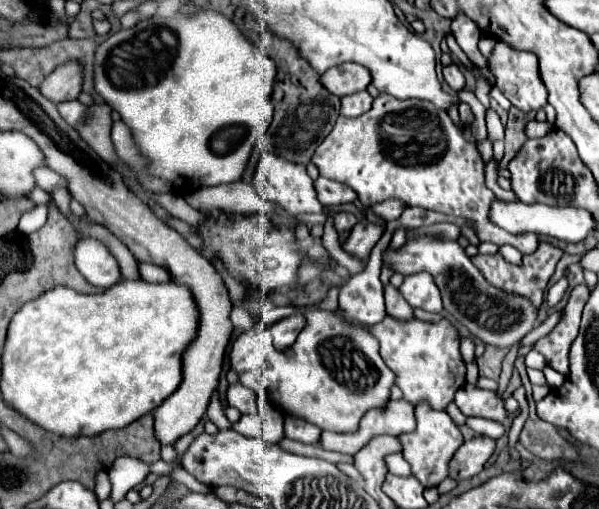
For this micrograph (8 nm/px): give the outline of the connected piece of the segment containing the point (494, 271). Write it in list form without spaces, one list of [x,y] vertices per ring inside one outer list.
[[[541,242],[537,252],[535,254],[529,254],[529,256],[523,256],[523,264],[521,266],[513,266],[509,262],[505,262],[501,258],[501,254],[493,254],[493,256],[483,256],[483,254],[477,254],[473,260],[473,264],[481,270],[481,274],[485,276],[485,280],[491,284],[491,286],[497,286],[499,290],[505,290],[509,294],[521,294],[525,298],[529,298],[533,302],[533,306],[541,306],[543,302],[543,294],[545,294],[545,288],[547,288],[547,282],[549,278],[553,276],[555,272],[555,264],[559,262],[559,258],[563,256],[563,252],[547,242]]]

